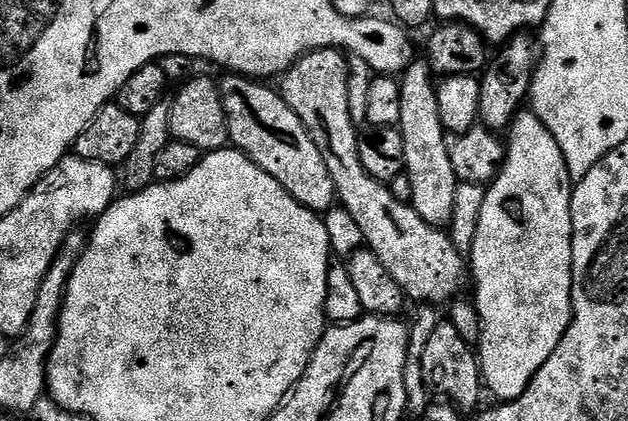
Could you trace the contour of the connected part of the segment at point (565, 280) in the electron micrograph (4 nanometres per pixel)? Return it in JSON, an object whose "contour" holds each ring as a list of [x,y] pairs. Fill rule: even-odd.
{"contour":[[[532,109],[521,110],[507,132],[505,162],[496,179],[488,184],[478,215],[478,231],[471,250],[471,279],[477,282],[477,307],[466,297],[457,297],[452,300],[447,315],[448,322],[459,329],[468,343],[479,344],[481,377],[484,386],[493,390],[494,400],[512,401],[525,392],[535,373],[543,369],[563,341],[573,319],[571,197],[574,186],[559,141],[551,137],[547,125],[539,121]]]}

